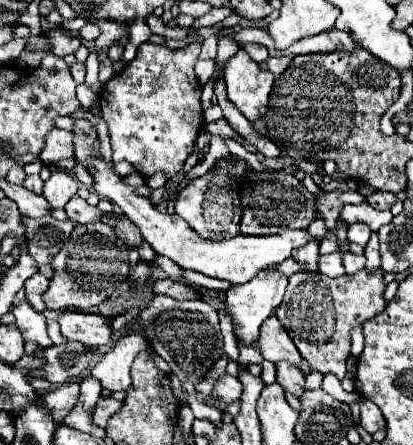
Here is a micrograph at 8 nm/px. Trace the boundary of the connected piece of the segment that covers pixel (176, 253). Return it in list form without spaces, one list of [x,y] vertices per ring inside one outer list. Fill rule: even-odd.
[[[84,109],[76,111],[70,115],[74,119],[74,151],[76,151],[76,161],[82,163],[92,177],[96,179],[94,183],[94,191],[98,193],[100,199],[110,199],[114,205],[118,205],[118,209],[140,229],[142,237],[146,243],[152,245],[152,249],[158,255],[166,255],[168,259],[172,259],[174,263],[178,263],[184,269],[194,269],[200,271],[208,277],[216,277],[216,279],[226,279],[234,285],[246,283],[250,279],[254,279],[254,275],[258,275],[258,271],[264,271],[272,265],[282,263],[284,259],[288,259],[292,255],[292,251],[296,247],[302,247],[310,241],[320,241],[314,239],[308,229],[294,229],[294,231],[284,231],[278,235],[268,235],[268,237],[244,237],[238,235],[234,239],[226,239],[226,241],[210,241],[210,239],[202,239],[198,233],[194,233],[188,223],[182,223],[182,219],[178,215],[170,215],[170,213],[160,213],[154,209],[154,205],[146,199],[134,193],[132,187],[124,185],[120,181],[120,175],[114,171],[114,165],[108,165],[102,161],[102,157],[92,159],[92,151],[94,151],[94,141],[96,141],[96,129],[86,121],[84,117]]]

